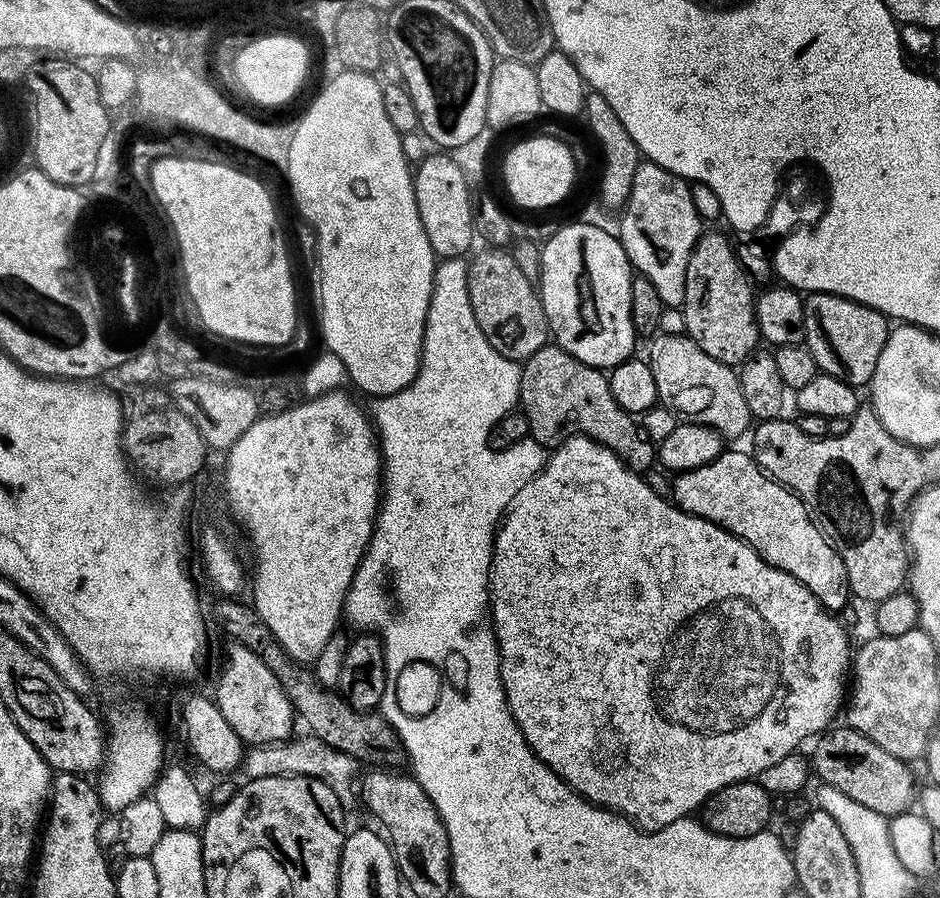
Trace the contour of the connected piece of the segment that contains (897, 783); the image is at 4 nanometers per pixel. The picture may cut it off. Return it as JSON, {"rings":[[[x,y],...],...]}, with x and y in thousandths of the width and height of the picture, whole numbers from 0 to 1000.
{"rings":[[[888,811],[882,812],[867,825],[869,829],[862,844],[867,865],[873,872],[891,878],[909,893],[944,911],[967,903],[977,889],[977,874],[968,857],[969,852],[906,811]]]}

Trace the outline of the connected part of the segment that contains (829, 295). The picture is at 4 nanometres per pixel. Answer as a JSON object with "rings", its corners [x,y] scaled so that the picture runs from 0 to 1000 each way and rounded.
{"rings":[[[861,325],[854,335],[853,379],[866,394],[869,411],[876,418],[886,419],[907,430],[922,429],[943,383],[947,366],[946,353],[933,343],[914,339],[911,334],[886,325]]]}

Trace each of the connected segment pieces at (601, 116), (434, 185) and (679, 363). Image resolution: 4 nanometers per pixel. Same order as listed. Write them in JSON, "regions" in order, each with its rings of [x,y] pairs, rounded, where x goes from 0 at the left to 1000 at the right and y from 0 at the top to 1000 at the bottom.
{"regions":[[[[627,101],[622,106],[619,129],[620,133],[626,133],[626,143],[630,146],[631,154],[638,159],[638,174],[643,177],[643,188],[638,192],[638,215],[635,216],[634,224],[623,241],[630,248],[650,255],[653,246],[668,228],[674,194],[683,180],[683,170],[674,154],[666,149],[666,140],[662,140],[657,127],[653,127],[653,118],[649,118],[649,114],[640,109],[640,105]]],[[[455,171],[441,184],[440,220],[445,225],[445,238],[449,243],[449,252],[453,256],[453,265],[457,265],[457,274],[463,278],[468,287],[489,287],[495,284],[494,280],[501,274],[504,268],[504,257],[501,245],[500,229],[500,200],[494,196],[486,180],[481,178],[480,173]]],[[[730,372],[706,374],[693,380],[687,402],[695,414],[701,449],[714,454],[720,464],[737,472],[759,477],[767,487],[787,486],[801,476],[802,467],[786,430],[784,411],[778,405],[755,399],[747,385],[743,385]]]]}

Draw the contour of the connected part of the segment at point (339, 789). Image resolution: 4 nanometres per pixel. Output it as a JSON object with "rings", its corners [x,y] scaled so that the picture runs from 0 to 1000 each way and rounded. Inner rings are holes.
{"rings":[[[323,817],[314,822],[297,824],[294,829],[273,829],[263,834],[257,852],[259,863],[266,869],[287,866],[288,864],[329,864],[338,866],[355,880],[363,896],[373,899],[374,884],[377,889],[377,874],[381,869],[379,853],[381,846],[370,839],[364,839],[349,831],[336,820]]]}

